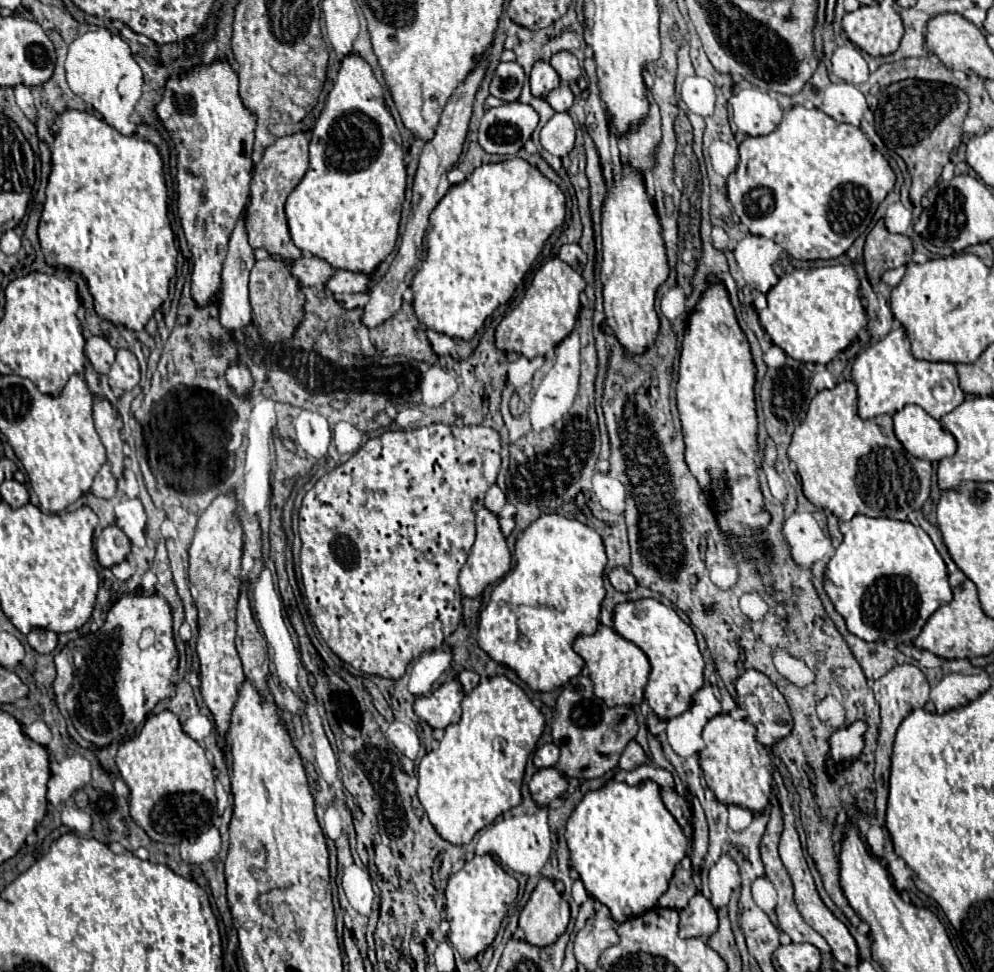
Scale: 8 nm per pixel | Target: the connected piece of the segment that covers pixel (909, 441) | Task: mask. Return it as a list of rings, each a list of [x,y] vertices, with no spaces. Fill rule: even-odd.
[[[908,404],[892,418],[896,438],[912,456],[938,462],[956,452],[954,436],[920,406]]]

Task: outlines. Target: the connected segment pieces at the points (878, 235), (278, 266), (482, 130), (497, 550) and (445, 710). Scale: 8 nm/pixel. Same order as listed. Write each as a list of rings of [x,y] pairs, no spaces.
[[[882,220],[866,236],[864,262],[866,262],[868,280],[872,286],[880,282],[886,270],[906,266],[910,258],[912,258],[910,238],[902,234],[890,234]]]
[[[274,258],[256,260],[252,272],[250,272],[250,306],[252,306],[252,320],[258,324],[262,336],[266,342],[282,342],[290,338],[290,334],[296,330],[302,314],[300,306],[304,302],[304,296],[300,294],[300,286],[296,278],[286,270],[284,262]]]
[[[520,100],[488,108],[478,128],[478,142],[490,154],[516,154],[538,126],[538,112]]]
[[[482,506],[476,512],[476,542],[472,546],[468,562],[460,570],[460,590],[462,590],[464,596],[476,598],[476,596],[482,594],[482,590],[488,584],[492,584],[492,582],[500,580],[502,576],[506,576],[508,570],[510,570],[510,552],[508,552],[504,534],[500,530],[498,516],[492,510],[488,510],[486,506]]]
[[[450,680],[432,694],[420,696],[414,704],[414,712],[432,728],[446,728],[460,720],[462,696],[464,692],[462,686],[458,686],[458,680]]]

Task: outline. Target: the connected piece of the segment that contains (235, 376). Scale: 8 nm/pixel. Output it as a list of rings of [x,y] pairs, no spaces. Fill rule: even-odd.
[[[230,366],[226,372],[226,380],[228,380],[228,386],[234,388],[234,392],[238,394],[246,394],[252,386],[250,372],[244,366]]]

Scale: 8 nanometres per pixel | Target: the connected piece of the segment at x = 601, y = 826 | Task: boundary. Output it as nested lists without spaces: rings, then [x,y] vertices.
[[[610,780],[602,788],[590,790],[568,818],[566,840],[570,850],[570,866],[580,874],[586,892],[610,908],[616,922],[642,916],[646,910],[658,906],[660,896],[668,890],[676,864],[686,856],[688,848],[688,838],[662,804],[660,788],[654,782],[626,786],[626,782]]]

